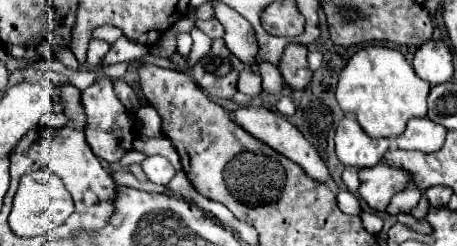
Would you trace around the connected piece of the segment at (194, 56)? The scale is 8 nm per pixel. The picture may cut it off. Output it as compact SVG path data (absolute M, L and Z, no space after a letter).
M190 29L190 35L192 35L192 41L194 41L194 47L192 47L192 51L190 51L190 55L188 55L188 59L186 59L186 65L188 67L192 67L194 63L198 63L200 61L200 57L204 57L206 53L208 53L208 49L210 49L210 43L212 43L212 39L208 39L208 35L204 35L200 29Z

